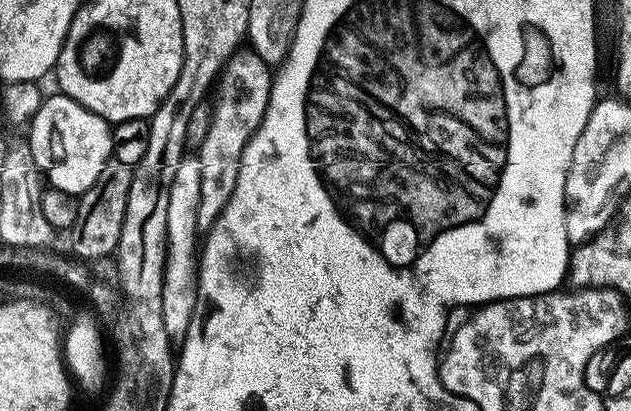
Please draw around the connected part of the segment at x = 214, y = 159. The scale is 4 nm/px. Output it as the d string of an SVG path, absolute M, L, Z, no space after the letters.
M241 49L229 58L225 70L219 76L220 87L222 86L221 101L216 102L206 139L199 146L199 158L203 169L203 193L199 197L198 228L212 227L223 213L227 201L231 201L231 193L235 193L244 149L256 134L267 113L269 94L273 88L273 79L269 71L270 66L252 49Z

